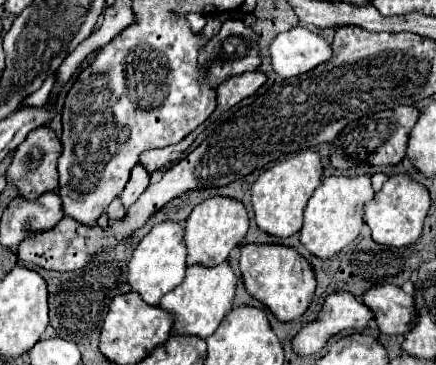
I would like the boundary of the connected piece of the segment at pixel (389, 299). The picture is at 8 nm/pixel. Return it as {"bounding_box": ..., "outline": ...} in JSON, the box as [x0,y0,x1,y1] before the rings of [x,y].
{"bounding_box":[361,285,415,335],"outline":[[[397,285],[373,287],[361,299],[375,313],[379,331],[385,335],[407,335],[415,325],[415,299]]]}

